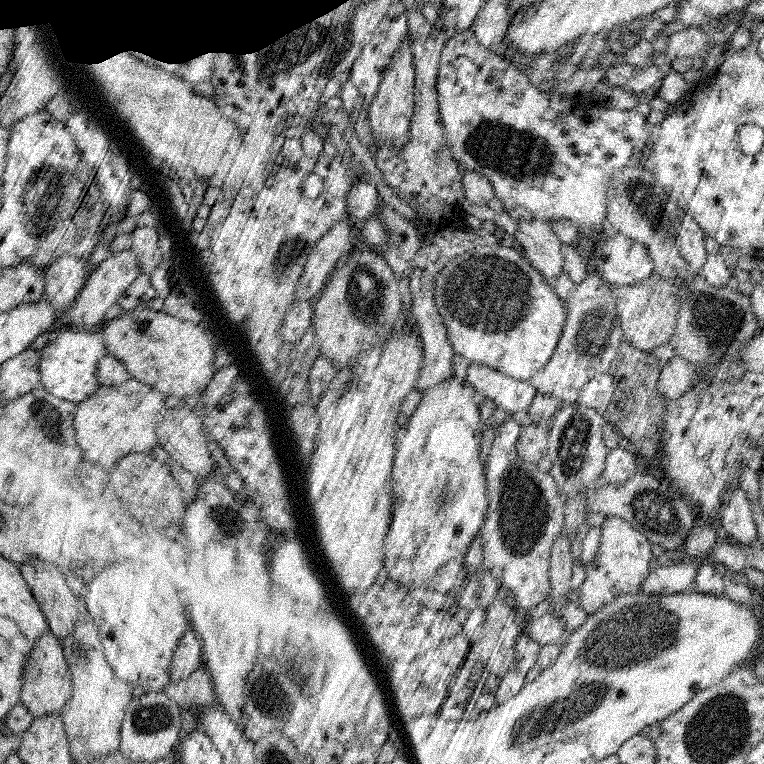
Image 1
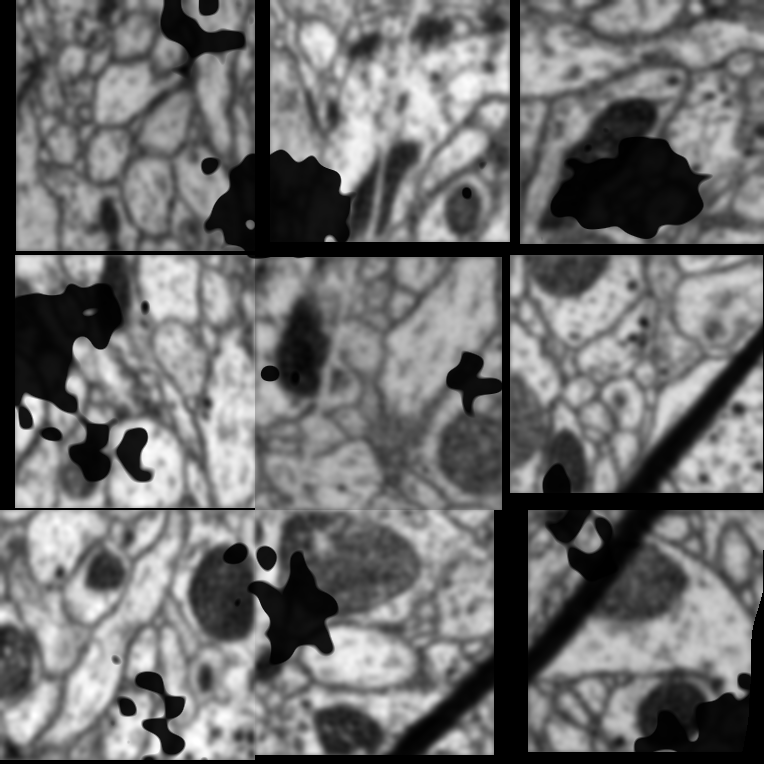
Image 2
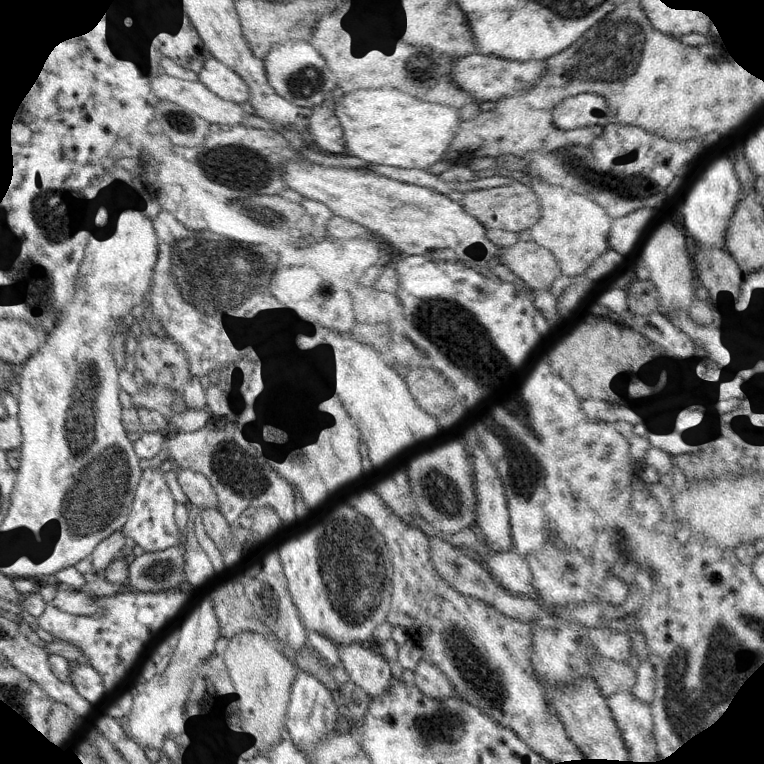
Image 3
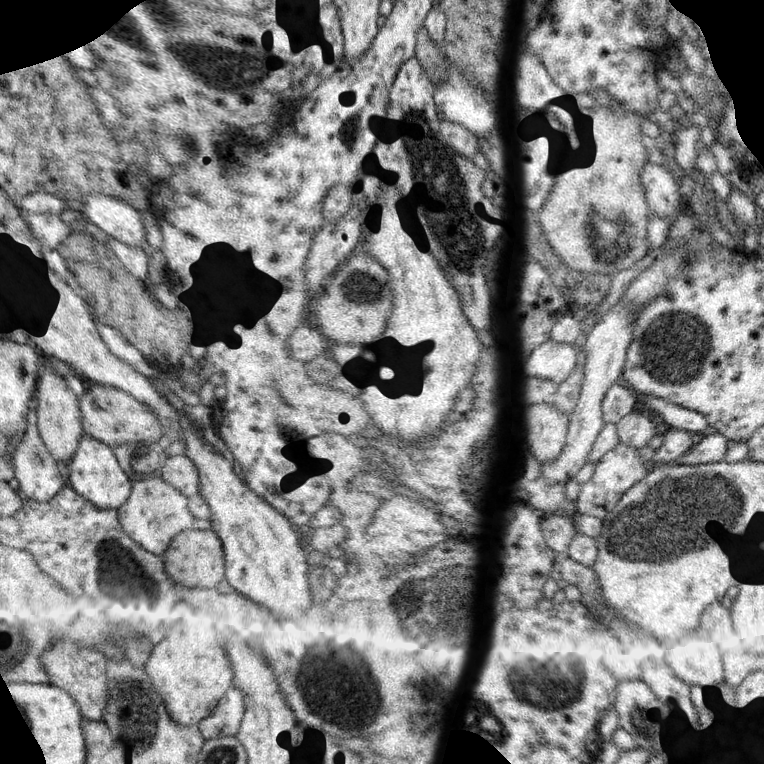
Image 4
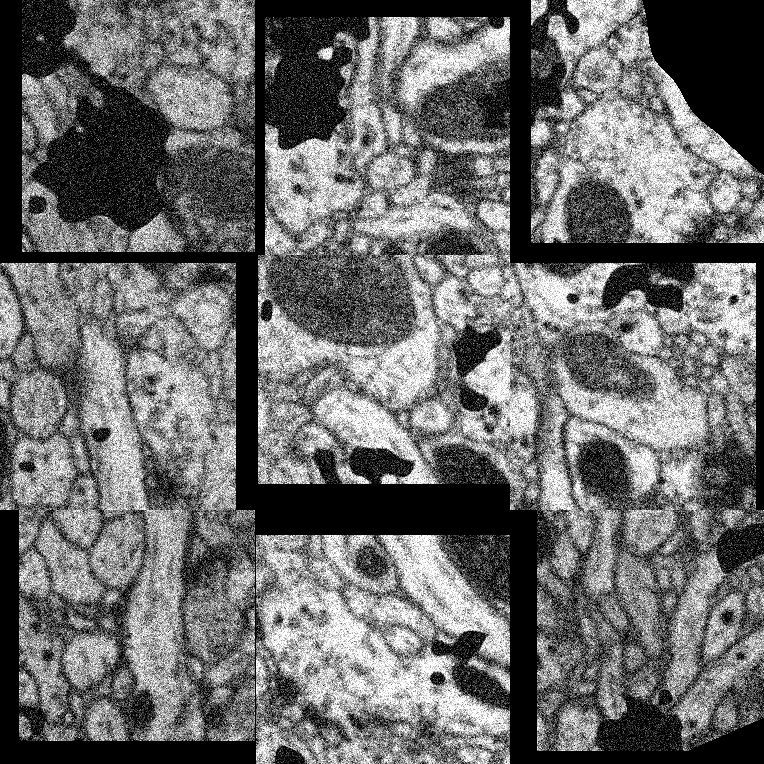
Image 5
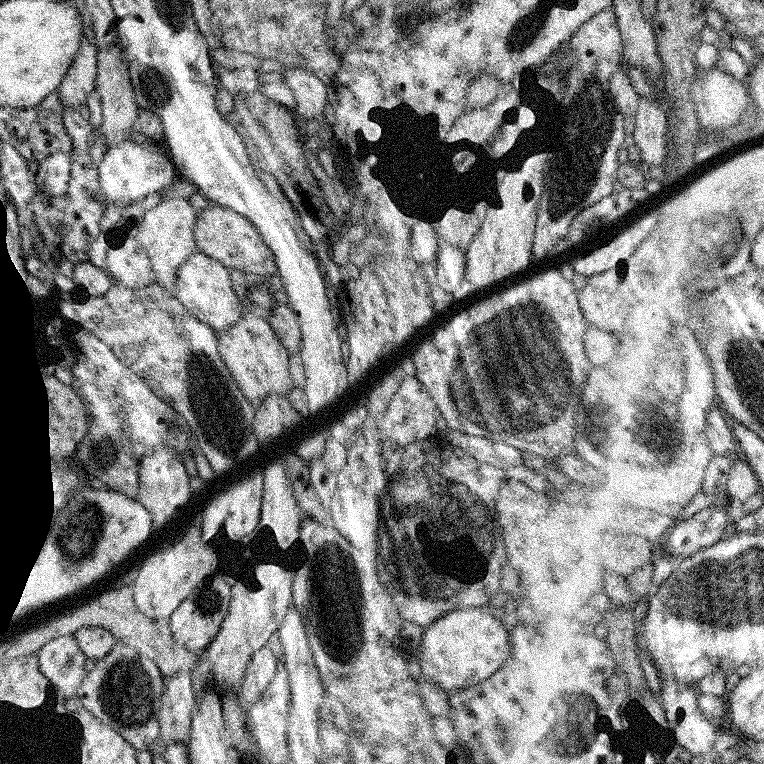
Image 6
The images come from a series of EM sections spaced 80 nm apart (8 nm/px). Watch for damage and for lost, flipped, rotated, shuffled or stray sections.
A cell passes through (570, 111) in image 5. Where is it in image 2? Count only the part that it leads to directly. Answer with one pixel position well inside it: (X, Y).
(672, 527)

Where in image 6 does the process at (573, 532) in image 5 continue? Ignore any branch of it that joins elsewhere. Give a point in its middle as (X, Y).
(650, 120)

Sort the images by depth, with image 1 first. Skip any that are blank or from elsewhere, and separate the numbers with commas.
1, 3, 2, 4, 6, 5

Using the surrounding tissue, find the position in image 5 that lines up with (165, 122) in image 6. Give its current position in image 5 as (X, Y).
(129, 677)

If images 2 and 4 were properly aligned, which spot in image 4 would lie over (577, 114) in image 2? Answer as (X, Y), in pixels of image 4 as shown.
(391, 155)

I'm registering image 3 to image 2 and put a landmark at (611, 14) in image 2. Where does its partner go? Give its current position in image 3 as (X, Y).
(611, 726)

